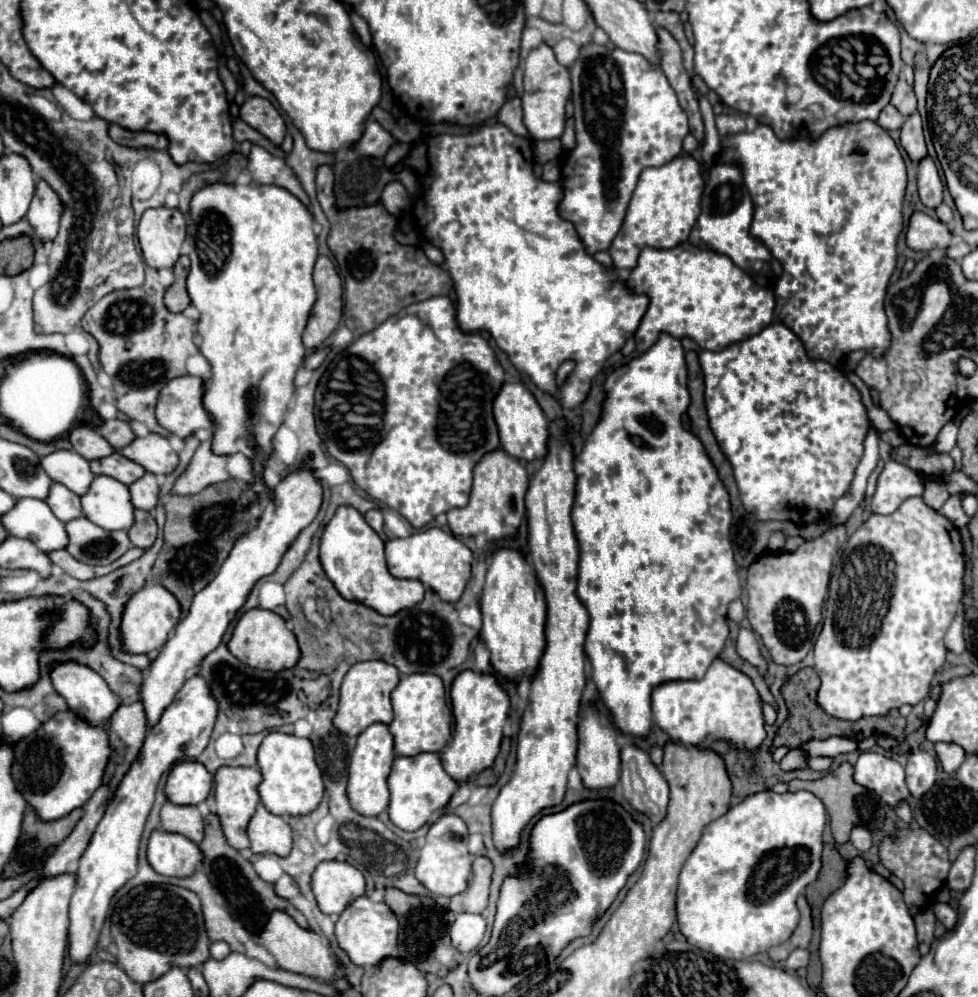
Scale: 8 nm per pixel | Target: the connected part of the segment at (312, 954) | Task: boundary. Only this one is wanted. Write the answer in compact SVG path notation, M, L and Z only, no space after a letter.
M280 910L272 912L266 928L258 936L252 936L252 938L258 944L262 944L278 960L278 964L288 972L306 974L306 976L320 978L320 980L334 978L334 964L332 964L330 948L328 948L328 942L324 940L324 936L314 930L300 928L286 912L280 912Z

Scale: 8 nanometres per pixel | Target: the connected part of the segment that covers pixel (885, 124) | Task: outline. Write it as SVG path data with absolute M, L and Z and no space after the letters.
M888 104L882 112L880 112L880 118L878 118L878 124L886 130L898 130L902 124L904 124L904 116L892 106Z

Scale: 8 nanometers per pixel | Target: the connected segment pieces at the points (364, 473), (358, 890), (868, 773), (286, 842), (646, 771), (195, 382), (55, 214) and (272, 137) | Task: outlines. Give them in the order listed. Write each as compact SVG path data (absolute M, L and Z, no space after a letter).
M432 296L428 300L406 306L404 310L400 310L398 314L394 314L392 318L382 322L376 330L360 336L348 348L344 348L342 352L338 352L334 356L334 360L328 364L328 368L322 374L318 388L316 388L316 406L314 406L316 428L318 428L322 442L326 444L328 454L332 458L336 458L338 462L342 462L350 470L356 486L360 486L374 500L380 500L388 508L396 510L414 528L422 528L430 520L434 520L438 514L448 512L452 508L464 508L468 504L468 496L472 490L472 470L474 470L476 462L480 462L480 458L484 454L490 454L492 450L500 448L498 428L496 428L494 414L492 414L492 404L494 404L494 398L500 392L502 384L504 384L504 368L500 366L490 344L480 334L468 334L468 332L460 330L458 322L456 322L454 304L448 296Z
M322 862L312 874L312 892L324 914L338 916L350 902L364 896L366 880L348 862Z
M862 752L854 764L854 782L874 790L886 804L894 806L910 796L904 782L904 768L882 754Z
M258 804L256 814L248 824L250 848L254 854L278 854L288 856L292 850L292 830L286 818L270 814L264 804Z
M634 744L622 748L620 786L630 806L660 824L668 808L668 784L648 754Z
M180 376L170 380L158 398L156 418L172 434L188 438L200 428L210 430L214 426L212 416L202 404L204 382L196 376Z
M40 180L26 218L42 244L52 242L56 238L60 214L62 214L62 202L58 200L56 192L44 180Z
M258 96L246 98L246 102L240 108L240 118L258 130L264 138L268 138L274 146L280 146L286 134L286 124L278 110L266 100Z

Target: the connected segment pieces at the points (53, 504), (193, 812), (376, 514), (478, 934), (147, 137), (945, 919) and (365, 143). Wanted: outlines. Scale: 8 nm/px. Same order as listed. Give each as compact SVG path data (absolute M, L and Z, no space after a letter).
M58 482L52 484L46 504L52 508L56 518L62 520L62 522L70 522L70 520L82 516L80 496L72 494L64 484L58 484Z
M166 802L160 812L162 828L166 832L184 834L188 840L200 844L204 838L204 822L196 806L178 806L172 802Z
M368 510L364 518L366 518L366 522L382 536L382 526L384 526L384 522L382 522L382 512L380 512L380 510Z
M458 914L450 928L452 946L460 952L472 952L478 948L486 932L486 920L480 914Z
M118 124L110 126L110 136L124 146L132 146L132 148L156 148L156 150L166 150L168 148L168 138L164 134L156 134L156 132L134 132L128 128L122 128Z
M936 904L936 906L934 906L934 914L936 914L936 918L938 918L948 930L952 930L952 928L956 926L958 914L956 914L948 904Z
M368 120L364 134L362 134L362 138L360 138L360 142L356 144L354 150L368 154L368 156L382 158L394 142L396 142L394 136L390 132L386 132L376 120Z

